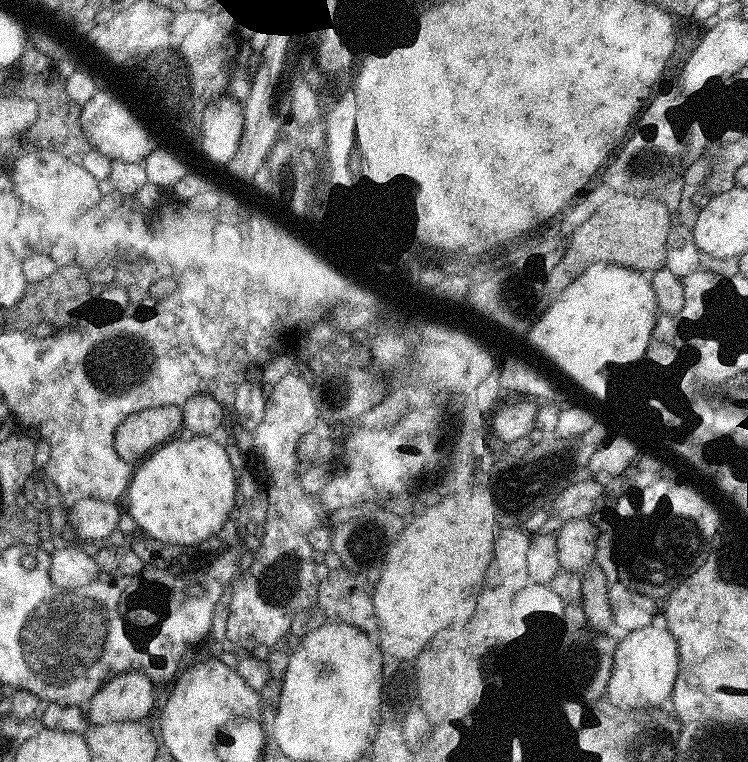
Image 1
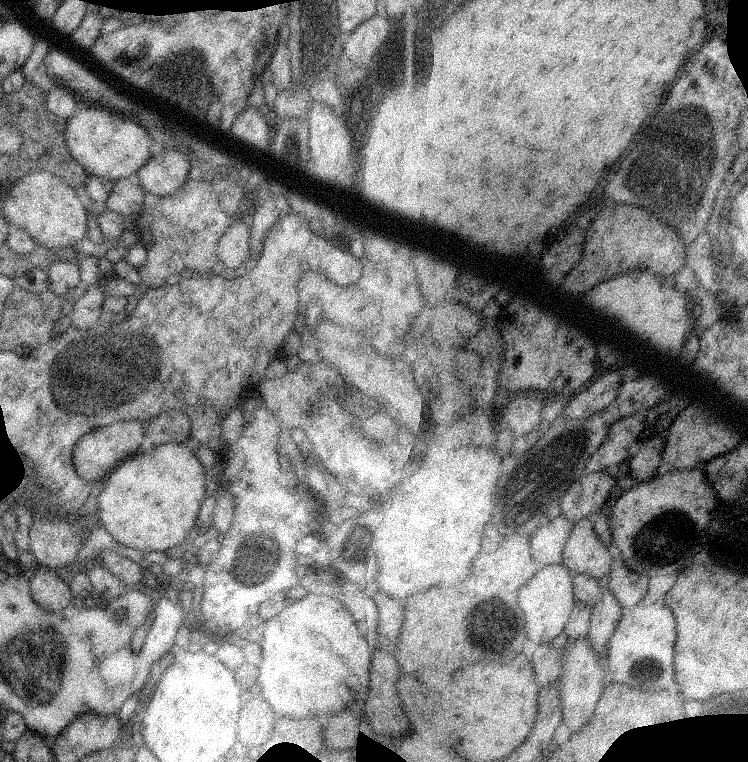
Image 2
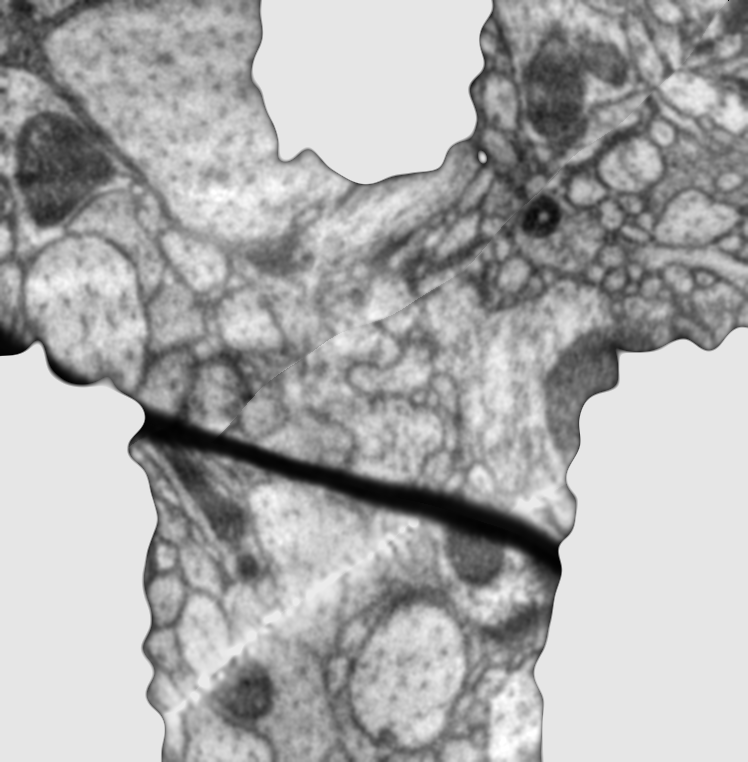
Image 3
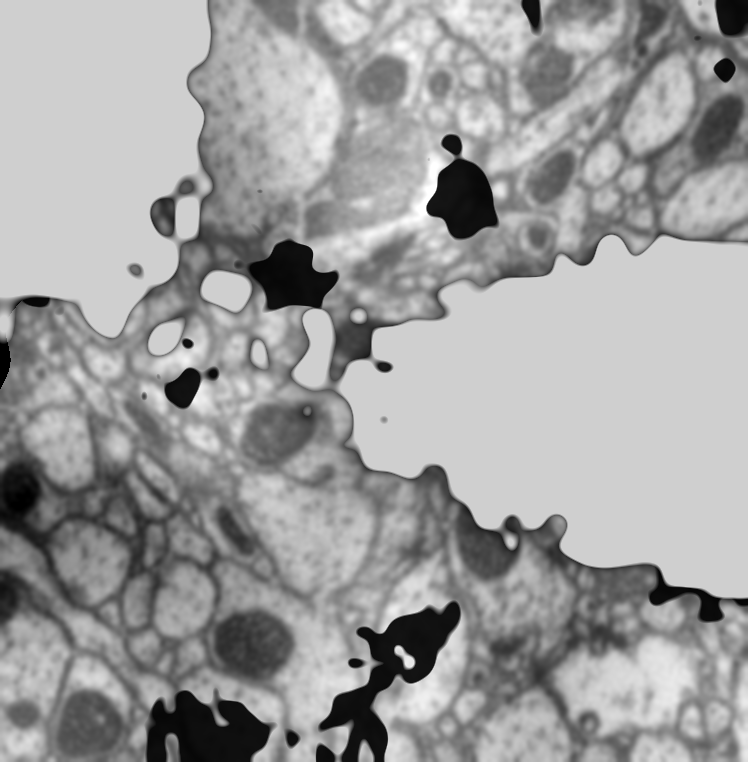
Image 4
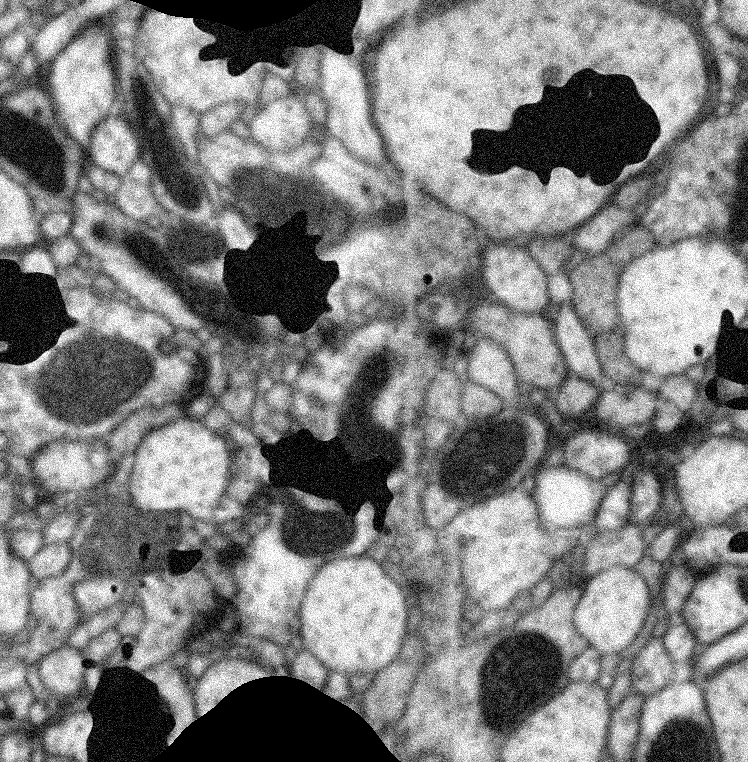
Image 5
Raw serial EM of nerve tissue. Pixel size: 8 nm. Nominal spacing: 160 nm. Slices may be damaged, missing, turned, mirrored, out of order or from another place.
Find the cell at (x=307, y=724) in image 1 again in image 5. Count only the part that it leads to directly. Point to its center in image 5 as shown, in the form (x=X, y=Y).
(x=352, y=617)

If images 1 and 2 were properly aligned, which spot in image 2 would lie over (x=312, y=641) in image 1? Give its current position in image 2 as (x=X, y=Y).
(x=285, y=620)

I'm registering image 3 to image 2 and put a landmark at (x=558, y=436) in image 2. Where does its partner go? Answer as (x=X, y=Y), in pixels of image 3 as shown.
(x=212, y=470)

